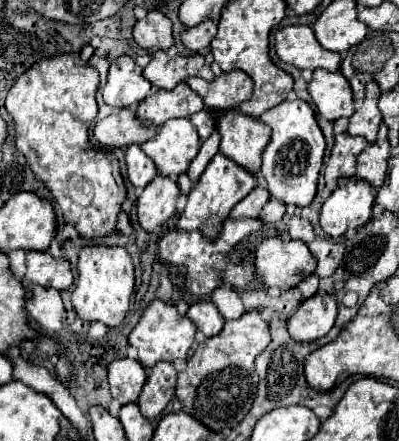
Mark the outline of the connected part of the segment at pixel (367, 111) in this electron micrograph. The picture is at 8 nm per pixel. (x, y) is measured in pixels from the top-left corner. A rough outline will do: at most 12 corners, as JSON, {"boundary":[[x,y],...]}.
{"boundary":[[366,83],[366,97],[350,117],[348,133],[374,143],[382,115],[380,89]]}

